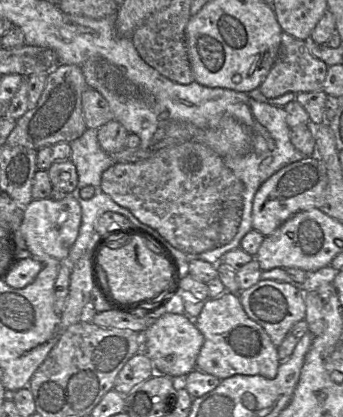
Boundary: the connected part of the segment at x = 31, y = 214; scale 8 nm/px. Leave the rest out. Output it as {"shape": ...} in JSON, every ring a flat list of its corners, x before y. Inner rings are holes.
{"shape":[[72,194,60,201,50,198,32,200,24,208,21,224,22,236,32,258,42,264,62,264,66,262,72,245,75,243,82,221,81,206]]}

